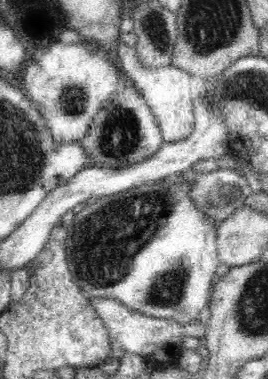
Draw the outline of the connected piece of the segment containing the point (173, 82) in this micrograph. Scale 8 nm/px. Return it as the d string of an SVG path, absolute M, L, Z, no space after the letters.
M123 42L119 44L116 65L125 72L129 84L144 96L145 104L151 109L159 127L163 142L171 143L183 140L194 130L194 101L191 98L191 76L175 66L144 66L137 59L137 51Z

